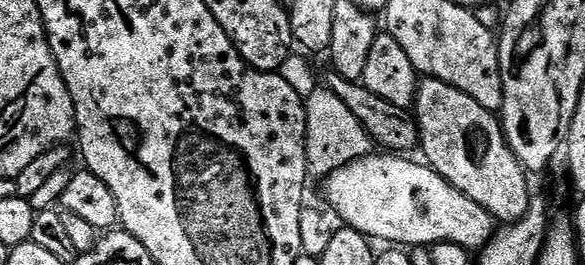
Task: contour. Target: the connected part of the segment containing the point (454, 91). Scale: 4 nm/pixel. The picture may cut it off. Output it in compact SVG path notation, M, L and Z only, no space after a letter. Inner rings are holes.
M431 77L423 80L418 87L418 98L412 110L418 124L420 151L425 164L436 170L449 185L456 187L468 199L480 203L494 216L495 222L513 223L525 217L532 200L530 185L526 182L527 170L523 169L518 157L510 149L506 134L502 132L502 122L491 110L485 109L472 95Z

